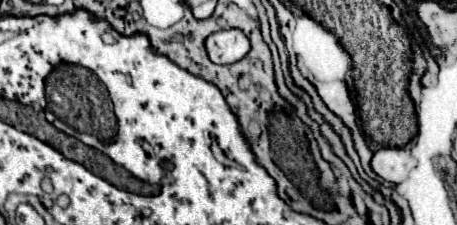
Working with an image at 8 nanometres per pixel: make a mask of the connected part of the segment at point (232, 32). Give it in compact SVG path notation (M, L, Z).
M226 29L208 35L206 39L206 53L212 63L236 63L240 61L248 51L250 43L238 29Z

